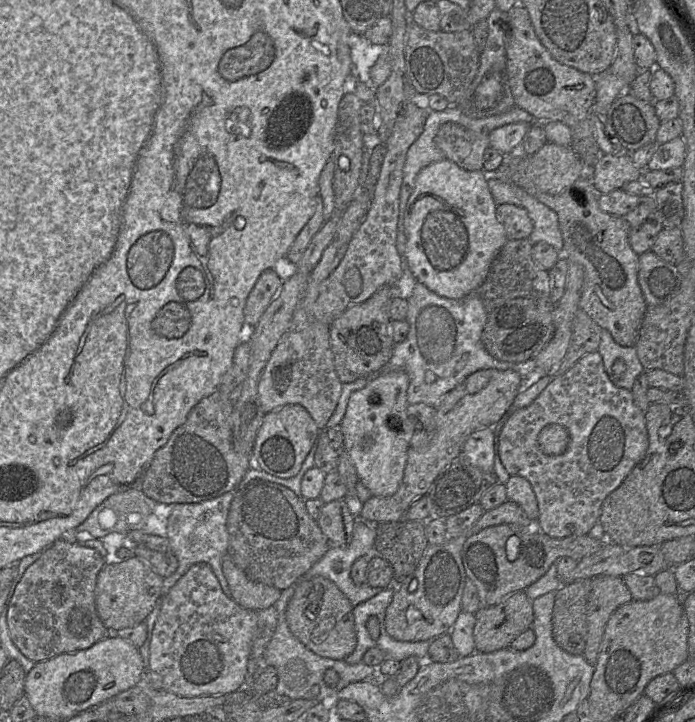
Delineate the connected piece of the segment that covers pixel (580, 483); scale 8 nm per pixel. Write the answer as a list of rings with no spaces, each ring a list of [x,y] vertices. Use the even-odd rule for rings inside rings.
[[[595,351],[584,355],[564,374],[553,378],[530,405],[517,410],[510,416],[499,434],[498,450],[501,463],[509,475],[526,478],[534,490],[539,509],[539,516],[535,522],[536,528],[552,538],[564,538],[572,535],[589,534],[593,526],[599,521],[601,506],[604,499],[621,485],[631,470],[644,458],[648,445],[649,438],[645,421],[645,412],[641,411],[635,405],[631,390],[617,387],[611,382],[605,370],[601,354],[598,351]],[[548,424],[560,424],[568,430],[570,437],[569,445],[566,451],[560,455],[547,455],[543,453],[538,445],[538,434]]]

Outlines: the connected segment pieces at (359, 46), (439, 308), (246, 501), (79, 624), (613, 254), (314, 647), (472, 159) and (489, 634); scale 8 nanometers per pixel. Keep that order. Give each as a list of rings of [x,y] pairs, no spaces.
[[[352,32],[348,39],[352,64],[357,68],[358,76],[356,82],[360,81],[365,85],[371,85],[370,69],[378,59],[387,45],[373,44],[363,35]]]
[[[416,281],[407,300],[409,333],[403,342],[395,344],[388,364],[374,375],[395,370],[405,371],[409,376],[409,404],[425,403],[436,407],[448,392],[478,370],[519,370],[515,363],[497,360],[484,348],[481,334],[488,312],[478,291],[455,300],[442,297]]]
[[[263,479],[250,481],[236,494],[230,505],[226,524],[229,533],[227,553],[235,565],[251,580],[279,590],[291,586],[326,553],[330,546],[317,521],[309,515],[302,496],[285,486]]]
[[[59,539],[58,541],[44,549],[41,556],[26,569],[21,580],[15,588],[7,613],[7,624],[10,638],[24,656],[26,656],[30,660],[33,660],[35,663],[41,662],[55,657],[59,654],[87,649],[99,640],[111,634],[111,631],[108,630],[101,622],[97,613],[95,603],[95,587],[97,576],[104,565],[105,559],[97,550],[87,546],[82,546],[79,543],[69,542],[65,539]]]
[[[591,177],[578,178],[557,195],[539,193],[532,196],[555,211],[558,216],[563,237],[561,257],[565,257],[567,261],[580,264],[584,270],[579,307],[601,328],[608,330],[617,344],[635,346],[648,305],[638,283],[639,255],[634,252],[630,245],[629,233],[631,226],[623,217],[610,215],[599,207],[600,193]]]
[[[316,576],[301,582],[286,608],[290,632],[314,654],[331,660],[344,660],[357,644],[353,606],[341,590],[326,577]]]
[[[446,122],[438,129],[434,142],[445,158],[459,167],[468,171],[483,170],[484,154],[490,147],[487,133],[476,132],[454,122]]]
[[[522,590],[509,595],[494,606],[481,607],[475,612],[475,652],[489,653],[509,647],[514,639],[531,628],[534,619],[532,601]]]

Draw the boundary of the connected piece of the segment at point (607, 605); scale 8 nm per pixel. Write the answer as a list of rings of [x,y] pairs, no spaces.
[[[597,576],[592,578],[587,604],[587,641],[584,658],[595,665],[606,624],[611,614],[632,600],[632,595],[622,577]]]

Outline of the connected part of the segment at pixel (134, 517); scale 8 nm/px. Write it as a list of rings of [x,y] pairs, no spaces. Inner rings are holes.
[[[133,488],[109,496],[98,505],[87,519],[73,529],[79,541],[91,535],[99,539],[109,533],[127,534],[132,530],[143,530],[156,502],[140,488]]]

